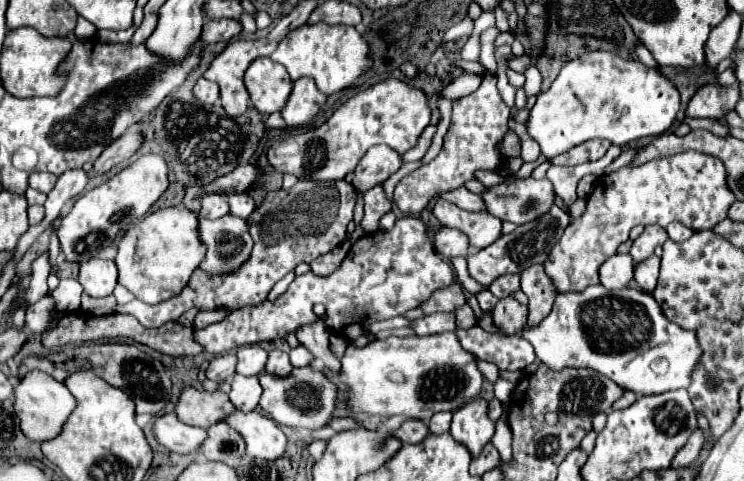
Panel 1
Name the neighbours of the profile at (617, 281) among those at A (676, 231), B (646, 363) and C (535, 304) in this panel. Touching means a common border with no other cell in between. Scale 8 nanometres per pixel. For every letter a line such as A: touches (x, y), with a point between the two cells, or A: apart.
A: apart
B: touches (613, 289)
C: apart

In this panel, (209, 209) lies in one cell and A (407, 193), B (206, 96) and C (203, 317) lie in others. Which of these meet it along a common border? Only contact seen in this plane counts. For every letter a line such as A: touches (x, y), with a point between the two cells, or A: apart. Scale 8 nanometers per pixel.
A: apart
B: apart
C: apart

